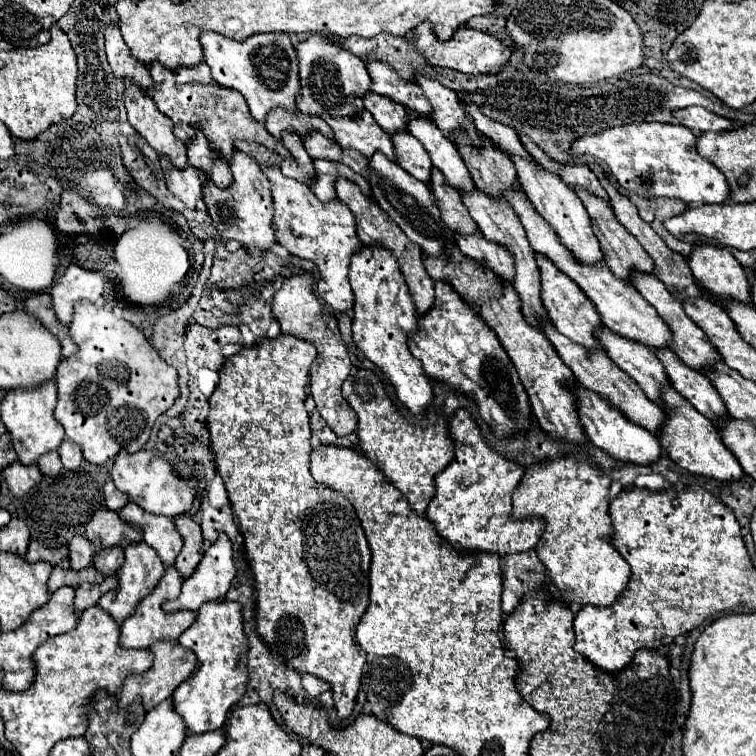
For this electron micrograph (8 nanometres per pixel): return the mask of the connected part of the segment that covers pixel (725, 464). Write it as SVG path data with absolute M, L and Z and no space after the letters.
M668 388L668 392L664 392L664 402L668 406L672 406L672 414L668 414L668 418L662 426L660 444L678 466L682 466L684 470L688 470L692 474L708 476L708 478L714 478L720 482L738 482L746 476L740 462L736 460L736 456L732 456L732 452L722 444L722 436L714 422L710 422L706 416L702 416L674 388Z

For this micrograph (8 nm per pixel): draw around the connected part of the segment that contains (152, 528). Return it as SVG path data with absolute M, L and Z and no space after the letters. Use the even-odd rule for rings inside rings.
M128 502L118 514L124 522L142 530L142 540L156 550L156 554L160 556L166 568L174 564L178 552L182 550L182 540L180 534L176 534L176 526L172 518L148 514L132 502Z

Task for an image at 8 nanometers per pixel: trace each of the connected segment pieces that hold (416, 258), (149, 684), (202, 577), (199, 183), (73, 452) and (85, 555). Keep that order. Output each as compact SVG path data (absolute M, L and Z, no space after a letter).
M336 180L336 194L338 194L338 200L342 204L346 204L354 212L354 216L356 216L356 230L358 230L358 238L362 240L362 244L364 246L388 248L396 256L396 260L400 264L400 272L402 272L402 276L406 280L406 286L410 290L410 296L412 296L412 300L416 304L418 316L426 314L434 306L434 282L432 282L432 278L424 270L420 248L416 248L416 244L412 244L412 240L408 240L408 236L404 236L404 232L398 228L398 224L384 210L380 210L376 202L370 202L360 192L360 188L356 188L356 184L348 184L346 180Z
M164 640L164 644L152 644L150 652L154 654L154 664L148 672L144 674L132 674L128 676L128 680L122 686L122 692L118 696L118 708L126 708L130 706L136 698L142 700L144 710L152 710L154 706L158 706L160 702L164 702L166 698L172 696L172 692L178 688L178 684L182 684L196 668L196 656L192 656L192 652L188 652L186 648L180 648L180 644L176 640Z
M220 536L220 538L216 540L216 544L212 544L212 546L204 552L204 556L202 556L202 560L200 560L196 572L194 572L188 580L184 580L180 596L178 596L176 600L166 602L166 604L162 606L162 610L164 610L164 612L176 612L176 610L192 610L192 612L196 612L196 610L198 610L202 604L206 604L206 602L222 600L224 594L228 592L228 588L230 588L234 576L236 576L236 568L234 568L234 562L232 562L232 542L228 540L228 536Z
M160 158L160 164L162 164L162 170L166 174L166 186L168 186L168 190L186 208L196 210L198 202L202 200L202 186L204 186L202 172L196 172L196 168L192 168L192 166L184 168L184 170L172 168L170 160L164 160L164 158Z
M64 440L64 442L60 444L58 454L60 454L62 464L64 464L66 470L78 470L78 468L80 468L80 462L84 460L80 448L76 448L76 444L72 444L70 440Z
M74 536L72 542L70 542L70 564L72 564L72 570L88 568L88 564L92 564L94 558L96 558L94 544L88 544L88 540L84 540L84 536Z

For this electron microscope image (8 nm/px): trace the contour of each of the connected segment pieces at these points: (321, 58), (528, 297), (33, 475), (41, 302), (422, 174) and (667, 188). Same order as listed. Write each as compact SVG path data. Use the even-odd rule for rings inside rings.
M310 36L306 42L298 46L298 62L300 62L300 112L308 116L356 116L364 110L364 96L372 92L372 78L362 60L356 60L350 52L342 52L338 44L322 40L318 36Z
M476 190L472 196L464 196L462 194L462 200L470 212L470 216L476 220L476 224L480 224L480 230L484 234L484 238L488 242L496 242L500 246L504 246L510 256L514 258L514 264L516 264L516 278L512 282L516 294L520 296L520 302L522 302L522 314L526 318L526 322L538 330L544 330L542 324L544 322L550 322L550 316L542 304L542 298L540 298L540 292L542 292L542 284L540 284L540 268L536 264L536 252L532 250L528 238L526 238L526 232L516 216L516 212L512 210L512 206L506 202L506 200L494 200L486 194L482 194L480 190Z
M16 462L16 464L10 464L2 474L4 474L4 480L6 480L12 496L16 496L16 498L26 496L42 480L42 474L36 464L24 466L24 464Z
M40 292L36 296L28 296L26 302L24 302L24 310L32 316L36 316L36 320L42 322L44 328L48 328L62 344L62 356L72 356L76 354L76 344L70 340L68 336L68 328L62 326L58 320L56 320L56 314L52 312L52 304L50 304L50 296L48 292Z
M398 132L392 136L394 148L396 148L396 162L406 172L410 172L414 178L430 186L430 174L432 174L432 162L424 146L410 134L410 132Z
M624 124L582 136L570 144L570 156L592 156L604 164L610 178L642 198L678 198L686 204L722 204L730 196L726 176L696 152L696 134L680 124Z

